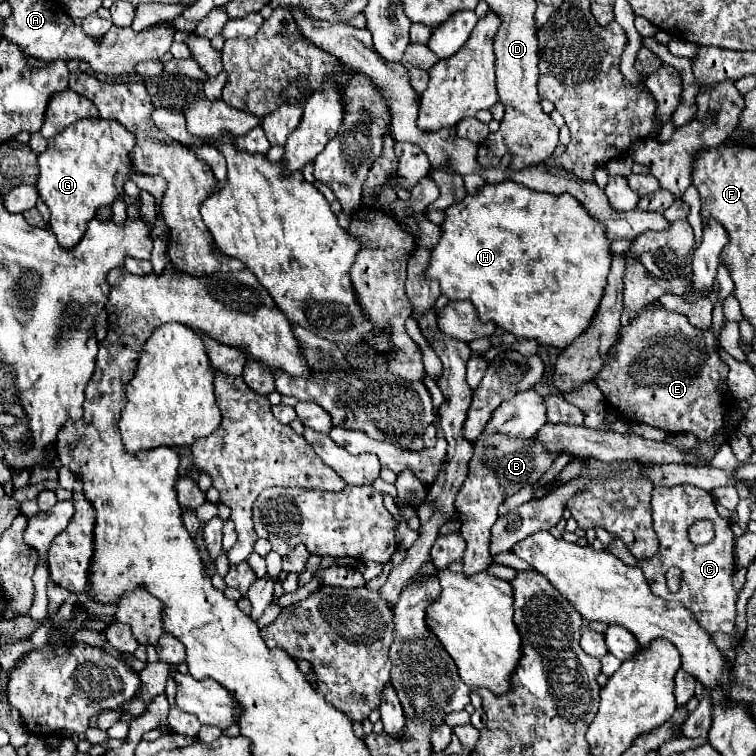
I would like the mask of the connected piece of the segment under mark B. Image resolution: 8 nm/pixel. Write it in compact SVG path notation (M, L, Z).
M498 431L482 433L474 441L474 457L470 459L468 479L460 487L456 495L456 513L460 515L462 527L460 535L466 541L466 553L464 553L464 573L480 573L492 563L492 555L488 551L488 535L490 527L494 525L498 517L498 505L518 493L522 487L530 487L550 471L554 461L564 451L550 451L546 445L540 443L540 439L534 437L514 437L514 435L500 435Z

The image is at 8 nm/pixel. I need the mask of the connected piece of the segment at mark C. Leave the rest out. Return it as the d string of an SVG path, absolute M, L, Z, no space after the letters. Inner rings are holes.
M676 485L668 489L656 487L652 491L652 515L654 515L654 531L660 541L660 549L656 557L650 561L636 561L620 539L614 539L606 549L618 557L626 565L636 565L642 569L652 593L662 597L664 601L678 601L682 603L694 619L708 631L708 633L736 633L734 617L736 617L736 591L732 589L732 573L736 569L734 559L734 533L730 529L730 521L720 519L714 507L714 499L708 491L692 485ZM700 519L712 519L714 523L714 539L708 545L694 545L688 537L688 527ZM670 567L682 569L682 585L678 593L670 593L666 587L666 571Z

